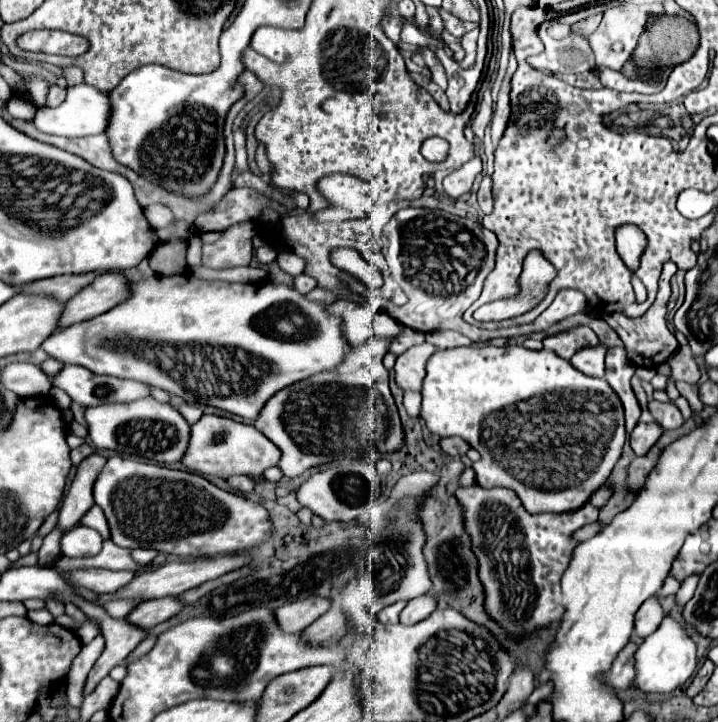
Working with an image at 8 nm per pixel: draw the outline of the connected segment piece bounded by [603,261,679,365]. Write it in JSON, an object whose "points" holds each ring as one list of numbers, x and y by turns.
{"points":[[665,263,663,265,663,273,661,273,661,279,659,279,659,293,657,293,657,299,655,299,655,309,649,311,649,315,643,315,641,319,625,319,625,315,621,313,613,313,613,315,605,315,603,319,615,330,617,335,621,337,623,345,625,345,625,351,627,351,627,357,635,363,635,365,655,365,653,357,659,355,661,351,665,351,665,361,677,351,679,343,675,339,675,335,669,331,667,327,667,301,671,297,671,277,677,273,677,265,675,263]]}

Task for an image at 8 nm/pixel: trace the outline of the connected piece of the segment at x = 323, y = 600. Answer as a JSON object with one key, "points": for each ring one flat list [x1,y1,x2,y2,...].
{"points":[[307,597,295,603,287,603,275,611,277,621,283,631,299,633,309,627,317,617,331,609,331,599,327,597]]}

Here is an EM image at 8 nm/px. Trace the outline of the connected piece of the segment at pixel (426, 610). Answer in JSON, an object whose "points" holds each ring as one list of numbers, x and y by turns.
{"points":[[421,595,421,597,415,597,411,599,403,613,401,613,401,623,405,625,413,625,413,623,419,623,423,621,425,617,429,617,437,607,437,597,435,595]]}

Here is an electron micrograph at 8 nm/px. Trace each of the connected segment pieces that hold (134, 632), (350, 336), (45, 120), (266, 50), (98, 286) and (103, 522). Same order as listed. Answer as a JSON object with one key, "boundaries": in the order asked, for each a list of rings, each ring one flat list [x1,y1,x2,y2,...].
{"boundaries":[[[80,597,68,598,67,601,74,603,86,616,97,619,97,623,101,627,101,635,107,641,105,651,93,665,93,669,87,677,87,683,85,683,85,693,91,693,97,687,97,683,103,677,107,677,107,673,115,665,123,663,127,659,127,655,147,637,147,631,143,627,129,623,127,619,109,617,109,613,103,607,97,607]],[[335,301,329,305,329,311,341,319,341,331,345,341,351,347,357,347,365,341,369,341,373,333,373,317,379,307,373,303,357,305,351,301]],[[81,83,77,87,67,89,67,99,63,101,63,105,56,108,43,107,37,109,33,123,43,133,63,135,63,137,87,137,87,135,105,133,105,129,109,125,109,115,111,115,109,95,99,91,97,87]],[[261,27,255,31,251,39,251,47,267,59,275,63,283,63,301,51,301,37,299,37,299,31,281,31,277,27]],[[109,271,97,277,89,287,81,289,73,299,65,303,65,311,61,315,59,327,67,327,79,321,85,321,89,317,97,317,125,299,129,299,131,289,129,281,119,271]],[[93,505,93,507,83,515,83,519,81,519,79,523,97,529,97,531,101,533,103,539,109,539,109,537,111,537,111,533,109,533,109,525,107,525,107,519,105,519,101,507,97,507,97,505]]]}

